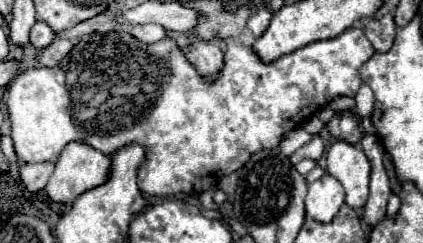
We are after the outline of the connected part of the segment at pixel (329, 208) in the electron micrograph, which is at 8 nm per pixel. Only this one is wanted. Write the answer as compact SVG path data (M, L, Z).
M326 174L324 178L308 184L308 196L304 204L308 218L328 224L328 220L334 220L336 212L344 204L344 190L336 178Z

